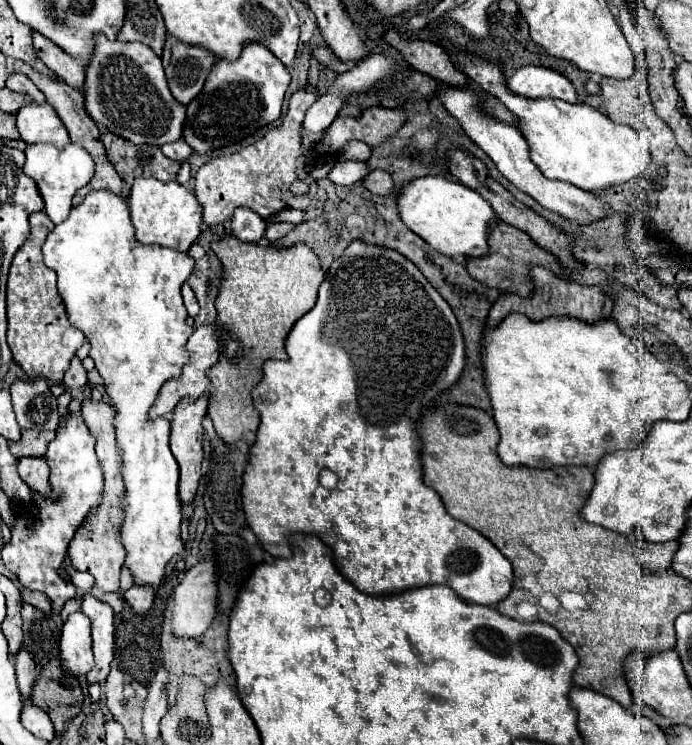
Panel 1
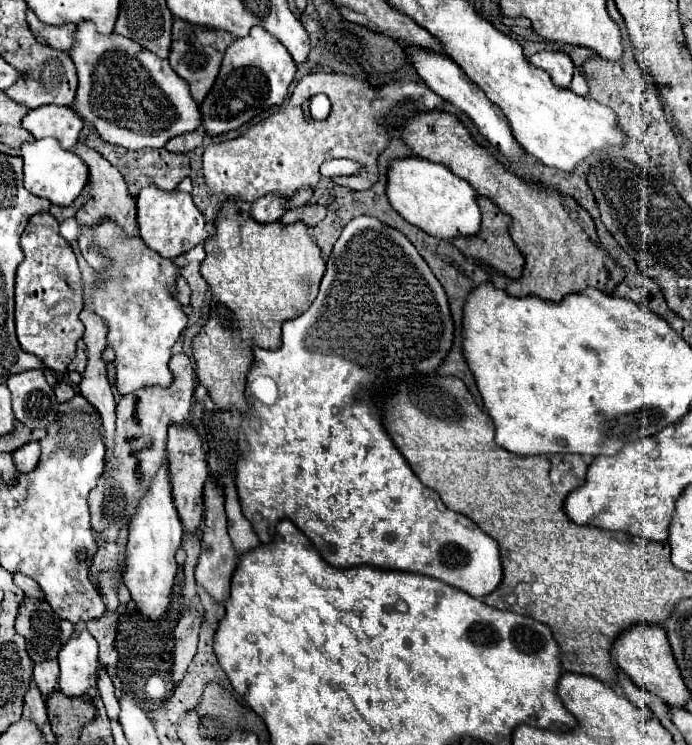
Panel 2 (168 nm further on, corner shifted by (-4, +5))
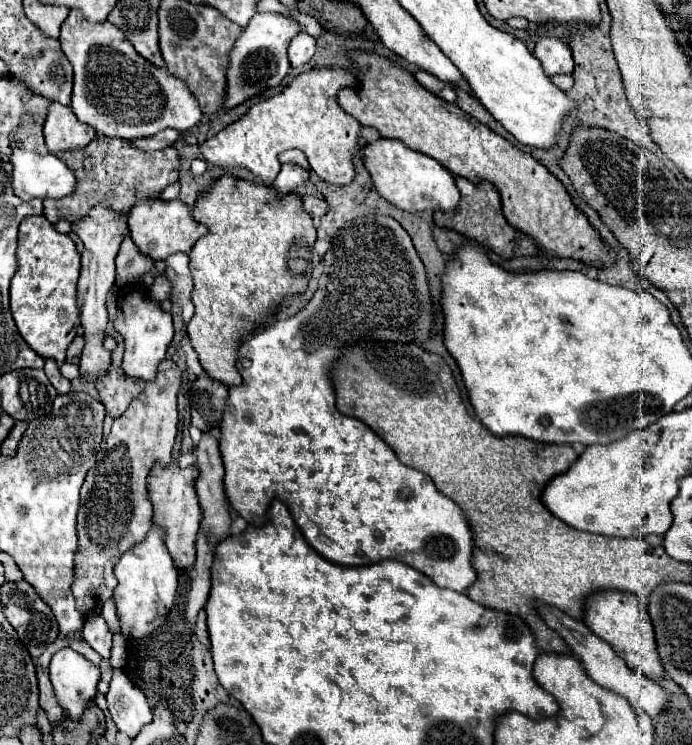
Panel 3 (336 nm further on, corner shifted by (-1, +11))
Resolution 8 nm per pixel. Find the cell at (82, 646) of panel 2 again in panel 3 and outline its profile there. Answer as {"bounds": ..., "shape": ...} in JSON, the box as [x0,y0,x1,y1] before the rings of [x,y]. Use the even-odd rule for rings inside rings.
{"bounds":[50,648,100,722],"shape":[[[62,648],[50,660],[50,682],[52,682],[54,694],[58,698],[58,704],[64,710],[64,714],[70,716],[70,720],[78,722],[84,708],[88,706],[90,700],[94,700],[94,696],[98,692],[96,684],[100,682],[100,670],[96,664],[88,662],[82,654],[74,652],[72,648]]]}

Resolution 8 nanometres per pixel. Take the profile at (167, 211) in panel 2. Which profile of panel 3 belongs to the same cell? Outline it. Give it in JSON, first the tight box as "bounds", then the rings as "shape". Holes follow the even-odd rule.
{"bounds":[128,200,208,260],"shape":[[[144,200],[138,202],[128,214],[128,226],[130,226],[130,238],[134,240],[136,248],[152,258],[152,260],[166,260],[168,256],[176,252],[190,252],[190,248],[196,244],[200,236],[204,236],[208,230],[200,222],[196,222],[192,216],[192,210],[184,206],[180,200]]]}

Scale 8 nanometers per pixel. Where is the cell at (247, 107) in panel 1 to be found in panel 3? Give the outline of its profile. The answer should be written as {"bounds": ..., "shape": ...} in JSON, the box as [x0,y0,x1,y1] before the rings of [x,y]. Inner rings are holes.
{"bounds":[224,12,302,110],"shape":[[[257,12],[251,18],[232,50],[232,60],[230,60],[230,68],[228,68],[228,90],[226,90],[226,102],[224,102],[226,110],[242,104],[244,100],[248,100],[256,94],[262,94],[268,88],[276,88],[282,82],[282,78],[286,76],[286,72],[290,68],[288,54],[286,54],[288,44],[300,32],[302,32],[302,28],[292,16]]]}

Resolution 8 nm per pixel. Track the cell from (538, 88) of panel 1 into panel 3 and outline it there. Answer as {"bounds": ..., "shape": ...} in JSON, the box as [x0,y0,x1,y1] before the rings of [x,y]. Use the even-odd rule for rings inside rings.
{"bounds":[534,38,574,76],"shape":[[[542,38],[536,44],[534,56],[540,60],[540,64],[548,76],[572,74],[572,70],[574,70],[572,52],[570,52],[568,44],[558,38]]]}

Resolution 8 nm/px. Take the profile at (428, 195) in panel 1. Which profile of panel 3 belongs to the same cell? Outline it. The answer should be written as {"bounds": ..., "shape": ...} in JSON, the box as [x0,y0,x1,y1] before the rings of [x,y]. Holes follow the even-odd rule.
{"bounds":[362,138,460,212],"shape":[[[378,138],[376,142],[366,144],[362,148],[362,160],[364,160],[366,170],[372,176],[372,184],[380,192],[380,196],[386,198],[390,204],[398,206],[400,210],[406,210],[406,212],[444,210],[444,212],[448,212],[448,210],[458,208],[460,192],[456,188],[454,176],[434,158],[410,150],[400,140]]]}

